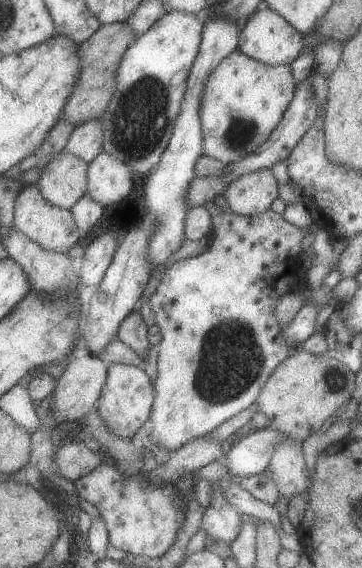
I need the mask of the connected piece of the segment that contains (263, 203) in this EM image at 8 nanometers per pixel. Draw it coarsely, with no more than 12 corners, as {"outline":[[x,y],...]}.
{"outline":[[272,169],[234,181],[225,196],[237,214],[273,209],[281,189]]}

